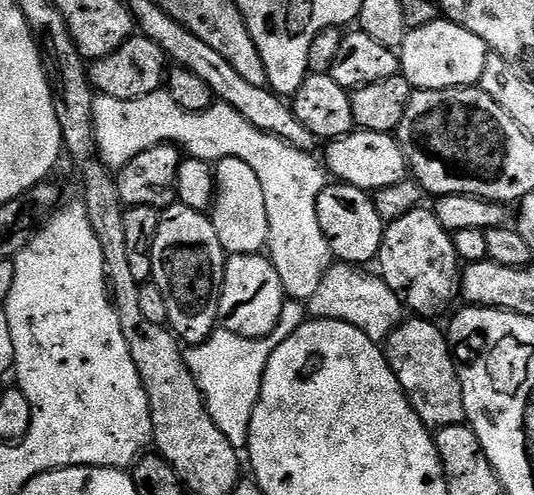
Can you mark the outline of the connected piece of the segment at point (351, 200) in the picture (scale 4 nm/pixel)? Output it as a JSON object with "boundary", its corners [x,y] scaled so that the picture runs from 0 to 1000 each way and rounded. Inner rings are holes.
{"boundary":[[[646,372],[612,374],[596,400],[592,436],[624,519],[635,531],[699,531],[706,523],[715,493],[719,451],[708,438],[699,398],[687,386]]]}

